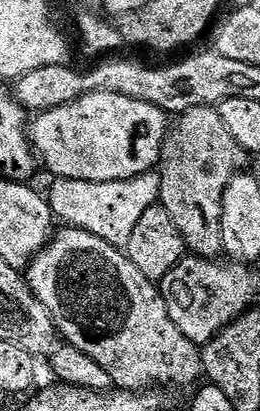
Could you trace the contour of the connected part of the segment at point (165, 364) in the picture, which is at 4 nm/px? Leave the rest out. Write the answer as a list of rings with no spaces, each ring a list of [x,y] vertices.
[[[66,226],[59,229],[49,244],[30,261],[24,277],[36,300],[48,308],[55,331],[66,337],[63,338],[65,345],[76,347],[104,368],[117,389],[146,392],[158,388],[158,385],[193,387],[203,377],[199,345],[180,332],[168,316],[159,287],[150,282],[148,276],[144,276],[144,272],[140,272],[140,268],[136,268],[136,264],[132,264],[129,256],[119,247],[75,226]]]

